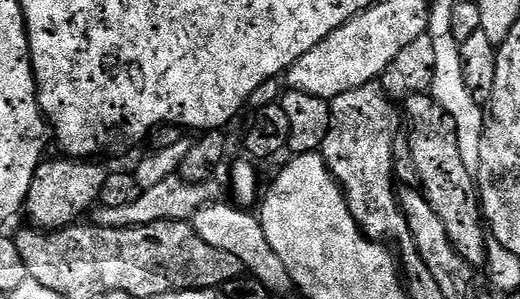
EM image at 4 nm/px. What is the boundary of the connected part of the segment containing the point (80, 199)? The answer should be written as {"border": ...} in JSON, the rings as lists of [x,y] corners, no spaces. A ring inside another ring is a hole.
{"border":[[[92,158],[45,159],[38,166],[30,182],[28,197],[24,200],[23,211],[33,225],[40,230],[68,228],[71,224],[81,223],[97,207],[102,186],[106,182],[109,169]]]}

